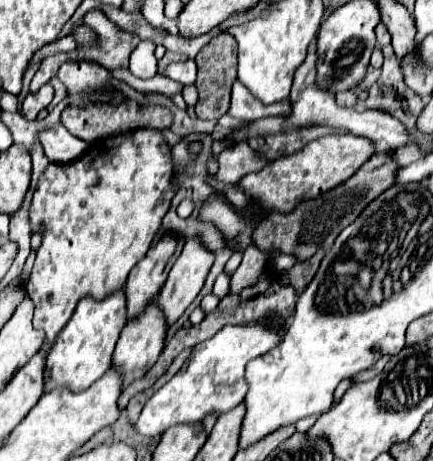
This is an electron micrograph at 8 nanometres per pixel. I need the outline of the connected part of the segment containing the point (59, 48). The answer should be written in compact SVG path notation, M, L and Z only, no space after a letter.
M67 35L60 40L51 42L43 46L40 50L38 50L31 58L31 62L29 62L29 66L33 66L33 64L37 64L37 62L41 62L41 60L55 54L58 52L69 52L76 49L77 44L72 36Z

